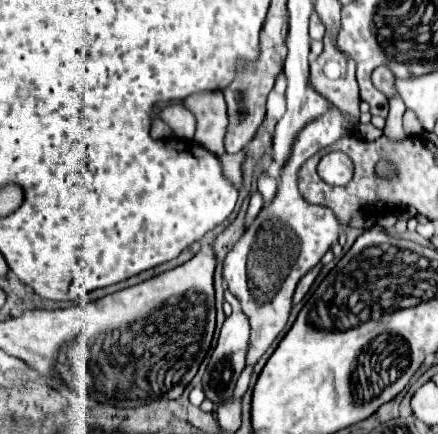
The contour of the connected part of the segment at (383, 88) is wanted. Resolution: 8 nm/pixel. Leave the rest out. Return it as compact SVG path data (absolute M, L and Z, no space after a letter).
M385 66L375 68L373 74L371 74L371 82L373 82L373 86L375 86L379 92L383 92L387 98L397 96L397 90L395 90L395 76L389 72L389 68L385 68Z

